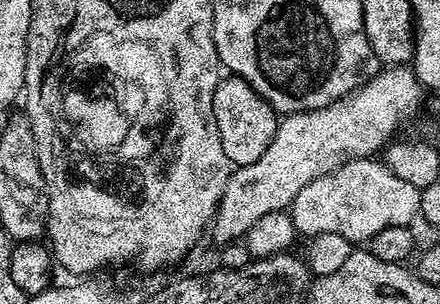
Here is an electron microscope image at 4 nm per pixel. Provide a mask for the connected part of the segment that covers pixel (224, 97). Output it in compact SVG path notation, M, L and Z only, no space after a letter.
M235 75L225 76L218 83L212 100L214 119L218 123L218 135L222 139L222 151L226 151L226 159L233 166L249 165L255 163L266 152L266 147L276 134L278 114L275 109L250 87L241 77Z

